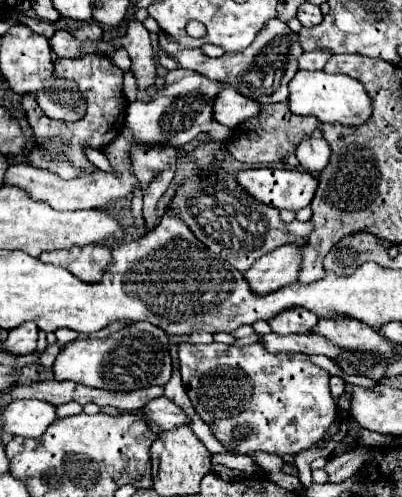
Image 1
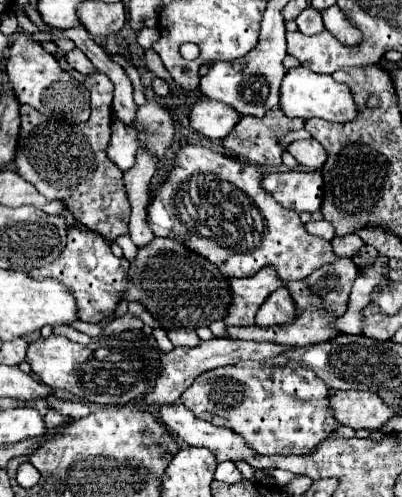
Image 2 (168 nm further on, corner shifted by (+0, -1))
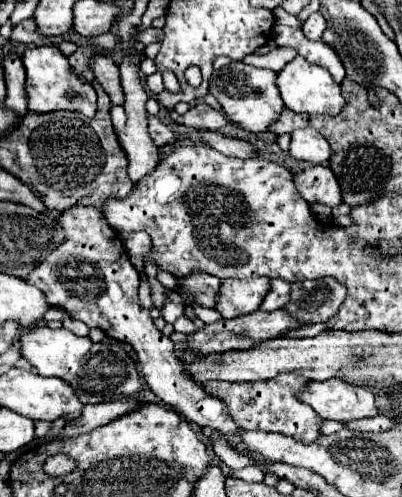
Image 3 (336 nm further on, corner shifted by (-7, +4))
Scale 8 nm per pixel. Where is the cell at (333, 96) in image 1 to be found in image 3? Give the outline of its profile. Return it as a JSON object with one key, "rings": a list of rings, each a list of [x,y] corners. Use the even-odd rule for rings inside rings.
{"rings":[[[295,56],[283,70],[277,72],[277,88],[285,106],[293,112],[305,114],[339,114],[345,106],[345,98],[341,96],[341,86],[333,82],[331,74],[325,68],[309,64],[305,58]]]}

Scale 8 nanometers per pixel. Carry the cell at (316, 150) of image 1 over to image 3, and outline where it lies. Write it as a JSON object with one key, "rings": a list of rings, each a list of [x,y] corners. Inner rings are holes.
{"rings":[[[311,126],[291,132],[289,154],[295,160],[303,160],[309,164],[325,164],[331,156],[331,148],[327,140]]]}

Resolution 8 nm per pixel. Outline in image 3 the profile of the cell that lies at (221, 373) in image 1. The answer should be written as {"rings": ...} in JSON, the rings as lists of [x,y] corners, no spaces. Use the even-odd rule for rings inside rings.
{"rings":[[[279,374],[271,380],[259,380],[259,382],[207,382],[203,384],[207,394],[215,394],[223,402],[227,402],[229,412],[235,422],[243,430],[263,430],[263,432],[279,432],[285,436],[293,436],[301,442],[313,442],[319,438],[319,424],[321,418],[315,414],[315,410],[303,402],[297,400],[297,392],[307,386],[307,378],[301,378],[297,374]]]}

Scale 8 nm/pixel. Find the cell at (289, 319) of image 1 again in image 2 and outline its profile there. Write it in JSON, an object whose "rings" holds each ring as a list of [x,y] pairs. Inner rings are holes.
{"rings":[[[286,287],[276,289],[268,299],[262,303],[262,307],[256,313],[256,325],[260,327],[274,327],[290,323],[296,317],[296,303],[290,297]]]}

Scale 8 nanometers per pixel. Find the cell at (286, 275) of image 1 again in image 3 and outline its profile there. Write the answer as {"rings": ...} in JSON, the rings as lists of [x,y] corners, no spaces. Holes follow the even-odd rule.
{"rings":[[[251,278],[251,280],[223,280],[221,292],[215,302],[215,310],[223,318],[235,318],[251,314],[259,308],[269,290],[269,278]]]}

